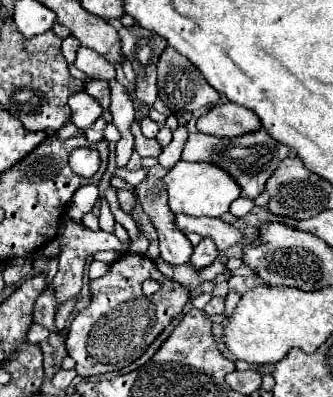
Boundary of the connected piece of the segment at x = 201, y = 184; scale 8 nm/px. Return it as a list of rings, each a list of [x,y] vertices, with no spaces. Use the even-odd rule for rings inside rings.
[[[180,160],[166,176],[164,182],[168,186],[168,204],[170,210],[176,214],[188,214],[188,216],[222,216],[228,212],[230,204],[240,196],[240,186],[236,180],[230,178],[226,170],[220,170],[220,166],[214,166],[210,162],[184,162]]]

